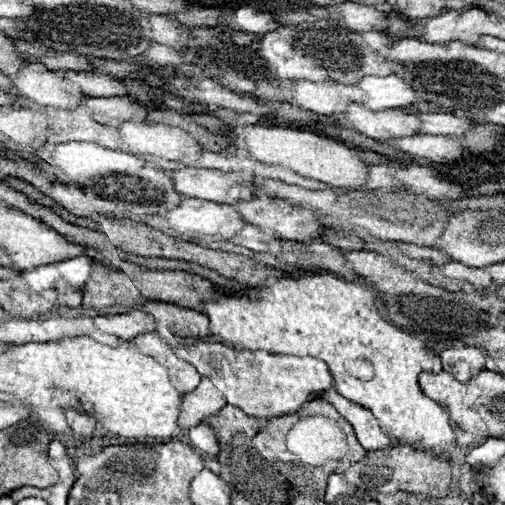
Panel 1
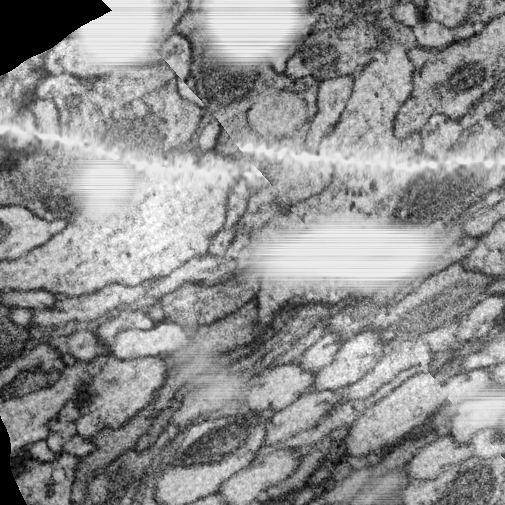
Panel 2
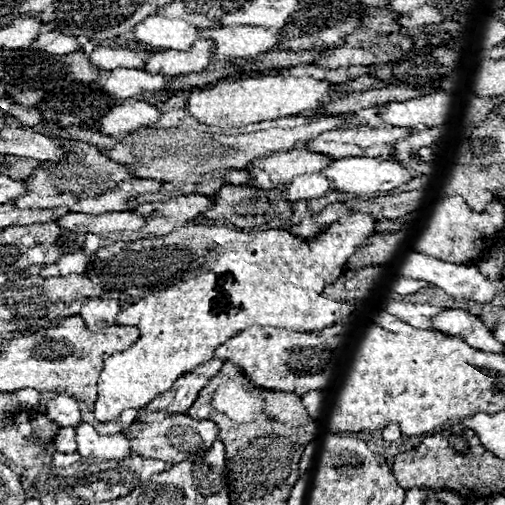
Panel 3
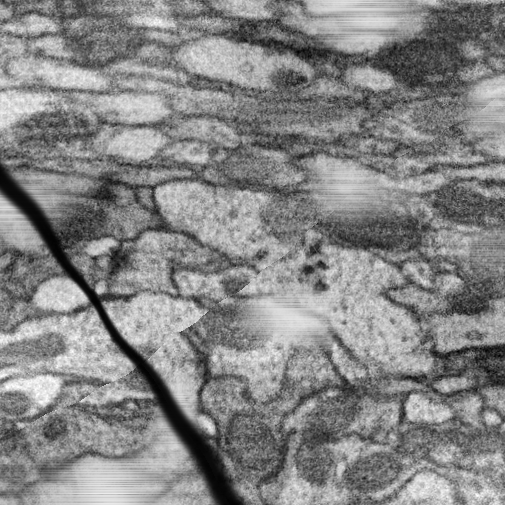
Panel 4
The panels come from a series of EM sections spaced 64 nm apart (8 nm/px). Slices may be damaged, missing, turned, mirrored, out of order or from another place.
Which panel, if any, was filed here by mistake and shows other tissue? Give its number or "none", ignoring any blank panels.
none

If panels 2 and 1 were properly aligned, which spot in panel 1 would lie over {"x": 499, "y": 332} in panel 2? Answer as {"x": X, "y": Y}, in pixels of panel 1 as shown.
{"x": 429, "y": 162}

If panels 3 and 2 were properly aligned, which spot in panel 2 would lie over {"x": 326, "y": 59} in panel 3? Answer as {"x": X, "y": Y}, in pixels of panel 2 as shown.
{"x": 350, "y": 484}

